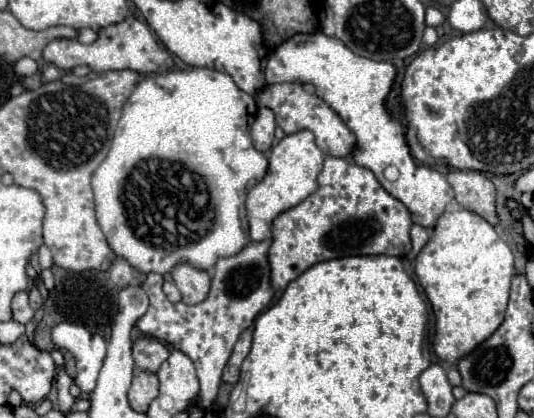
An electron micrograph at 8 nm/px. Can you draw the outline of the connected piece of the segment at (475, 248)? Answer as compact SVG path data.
M471 210L443 212L431 232L429 242L423 246L423 250L415 259L415 275L431 303L435 320L437 320L435 338L433 338L435 354L445 362L457 362L465 354L469 354L475 346L479 346L483 340L487 340L501 326L507 310L509 286L515 276L513 252L499 238L495 228L479 214Z

